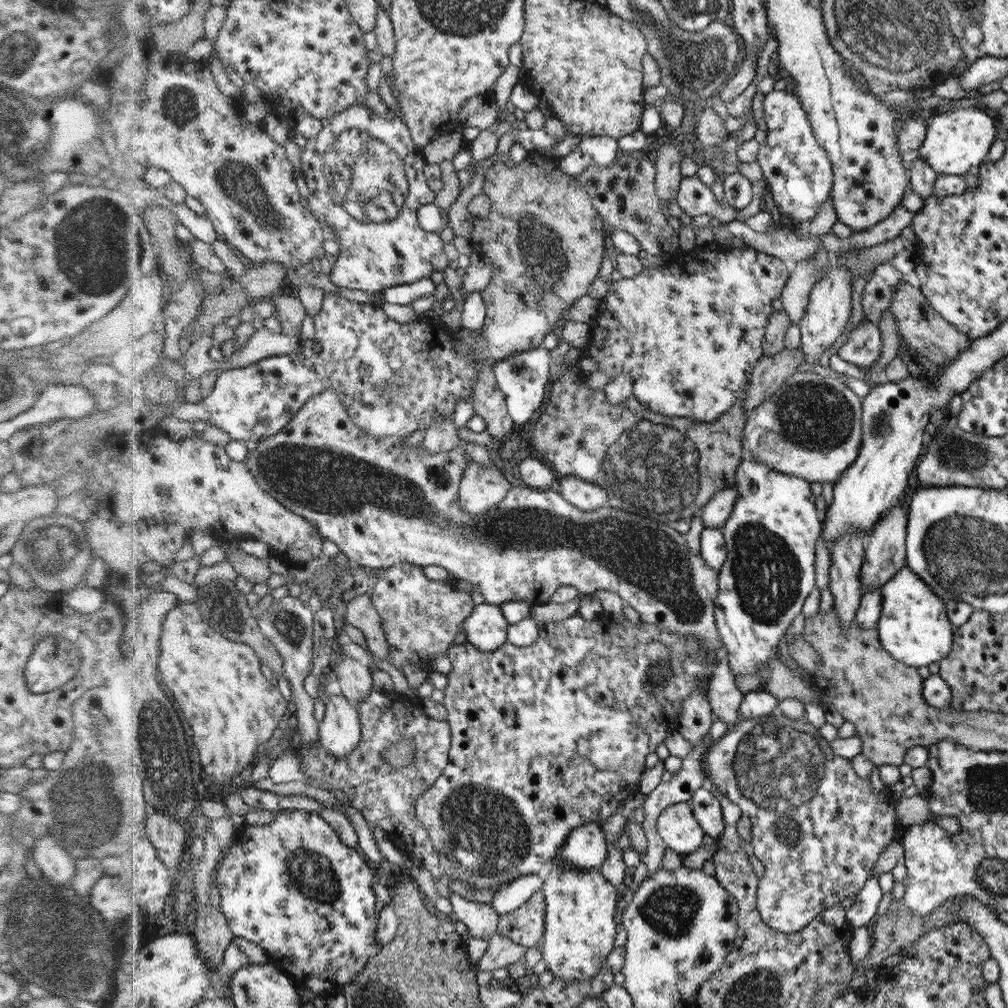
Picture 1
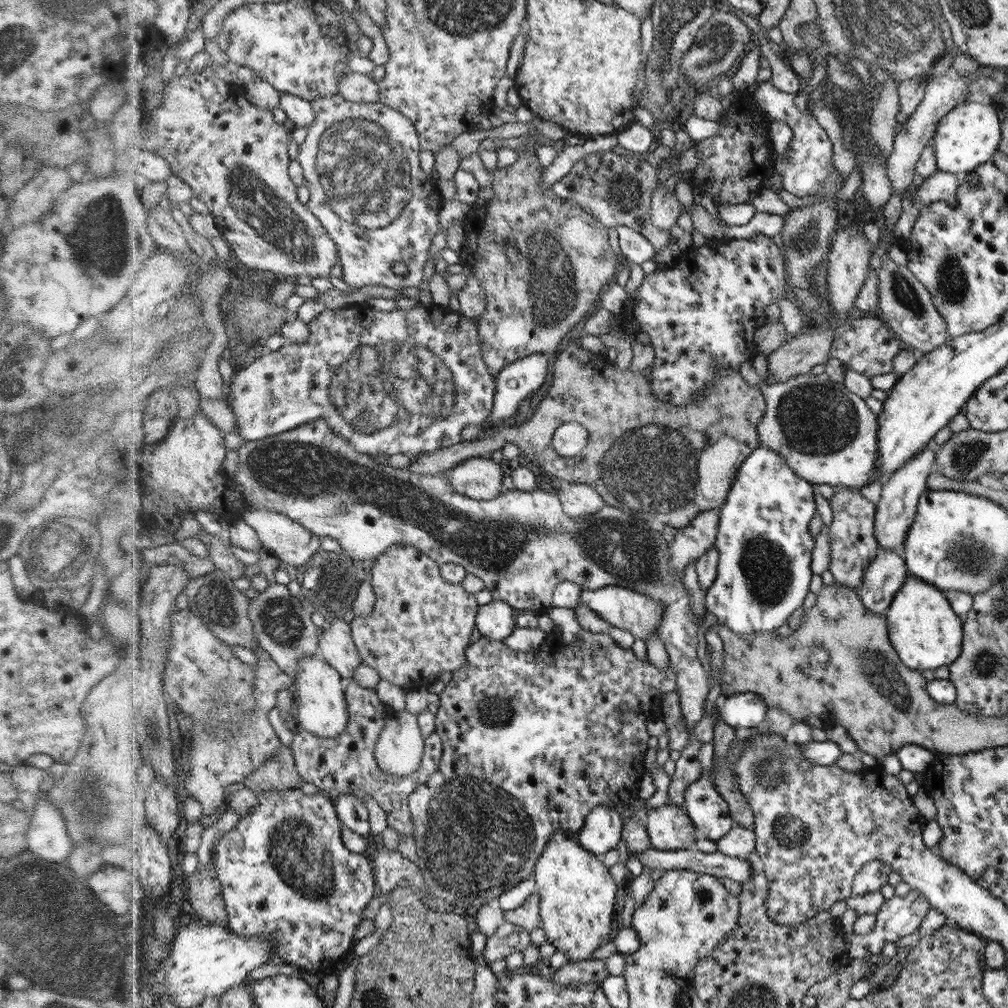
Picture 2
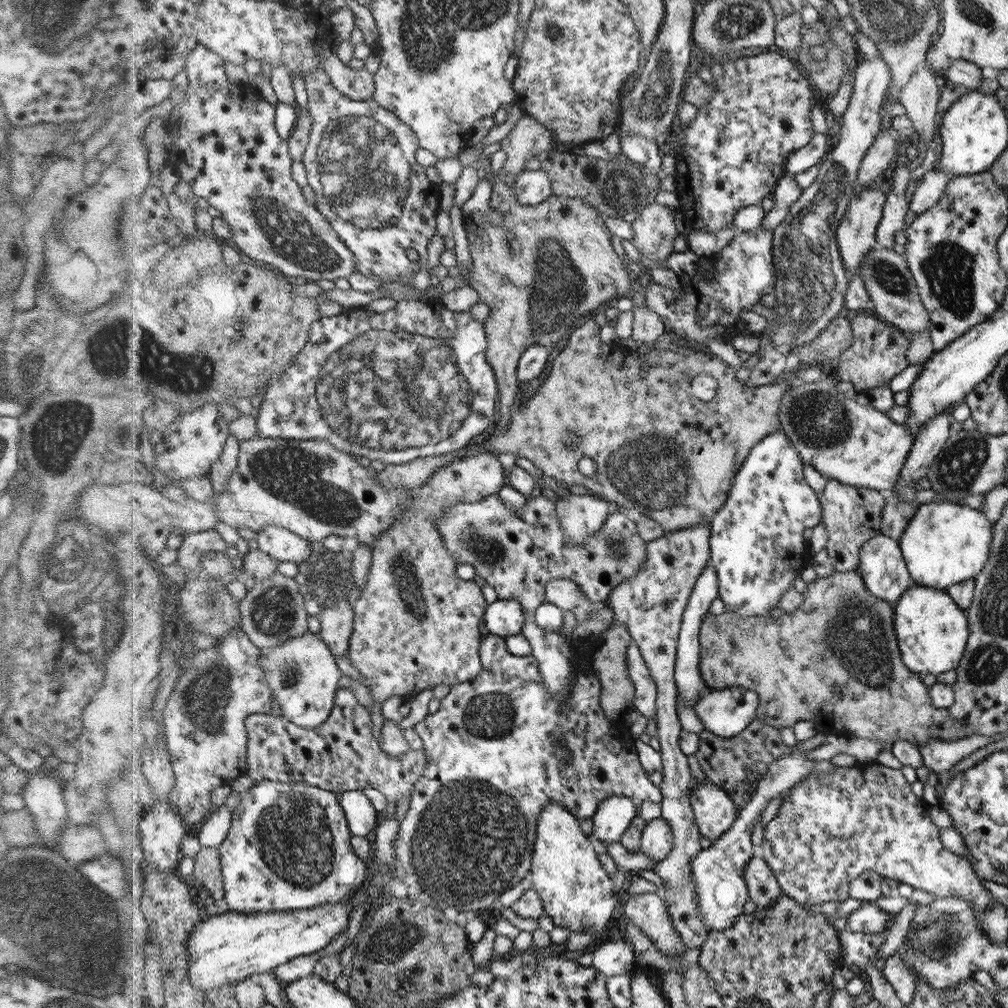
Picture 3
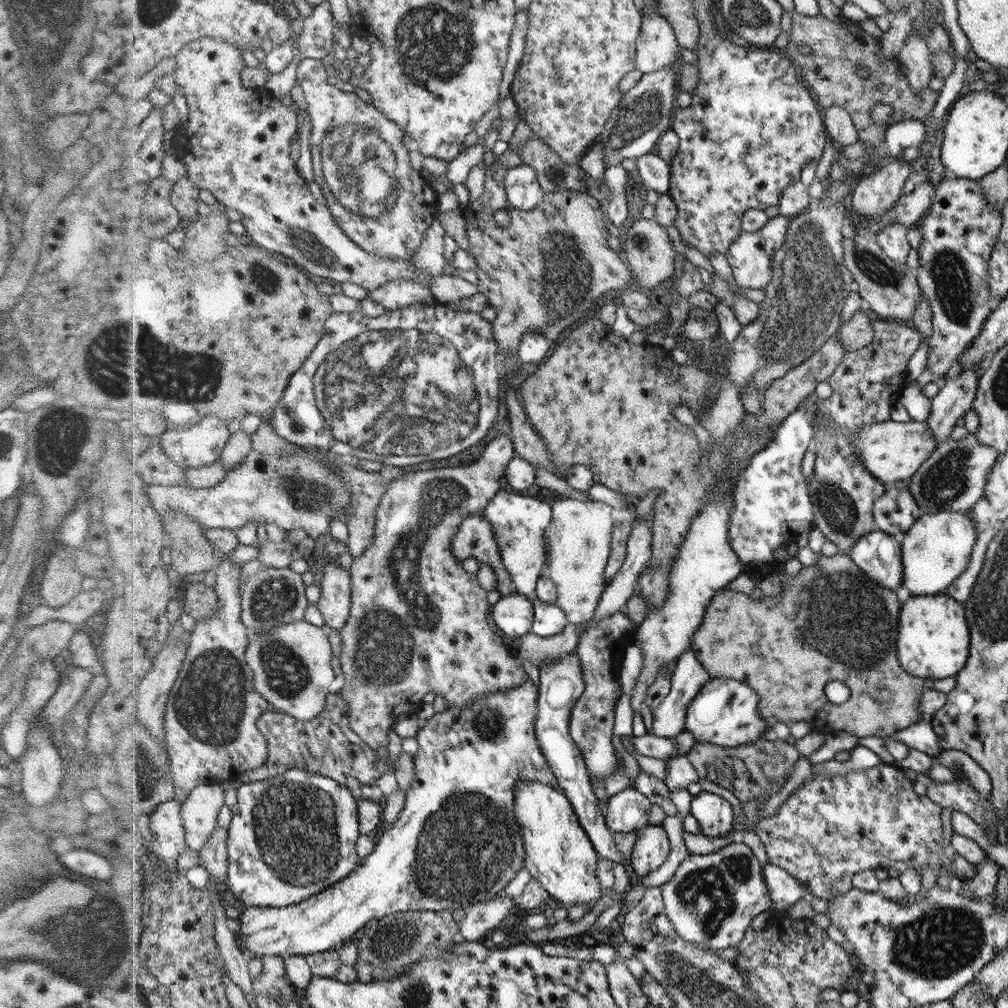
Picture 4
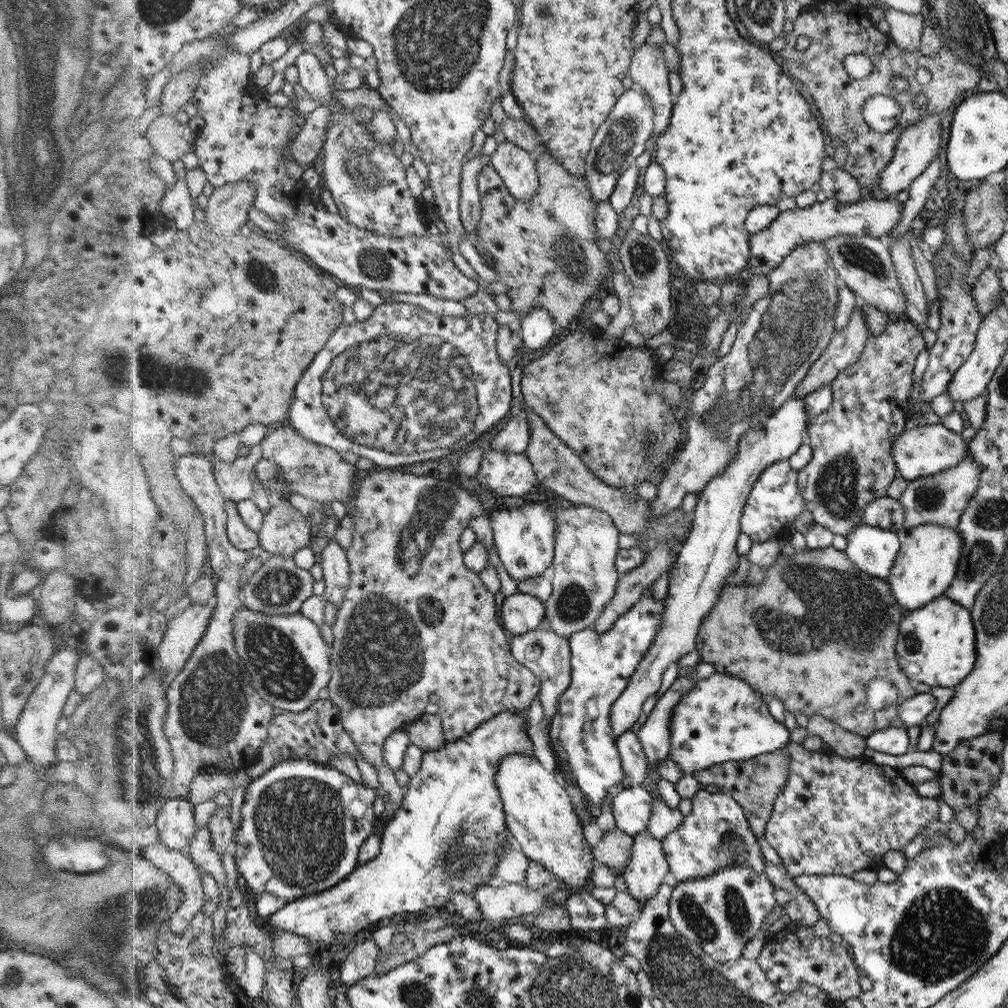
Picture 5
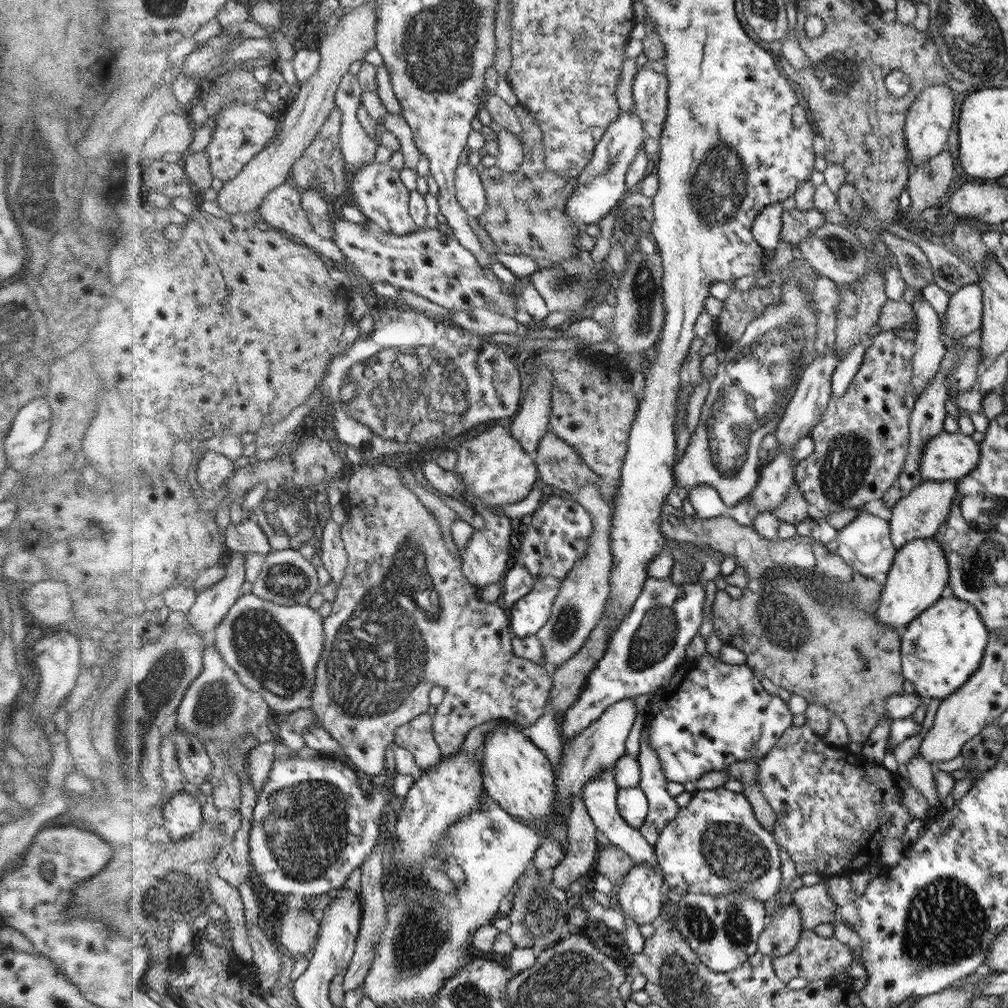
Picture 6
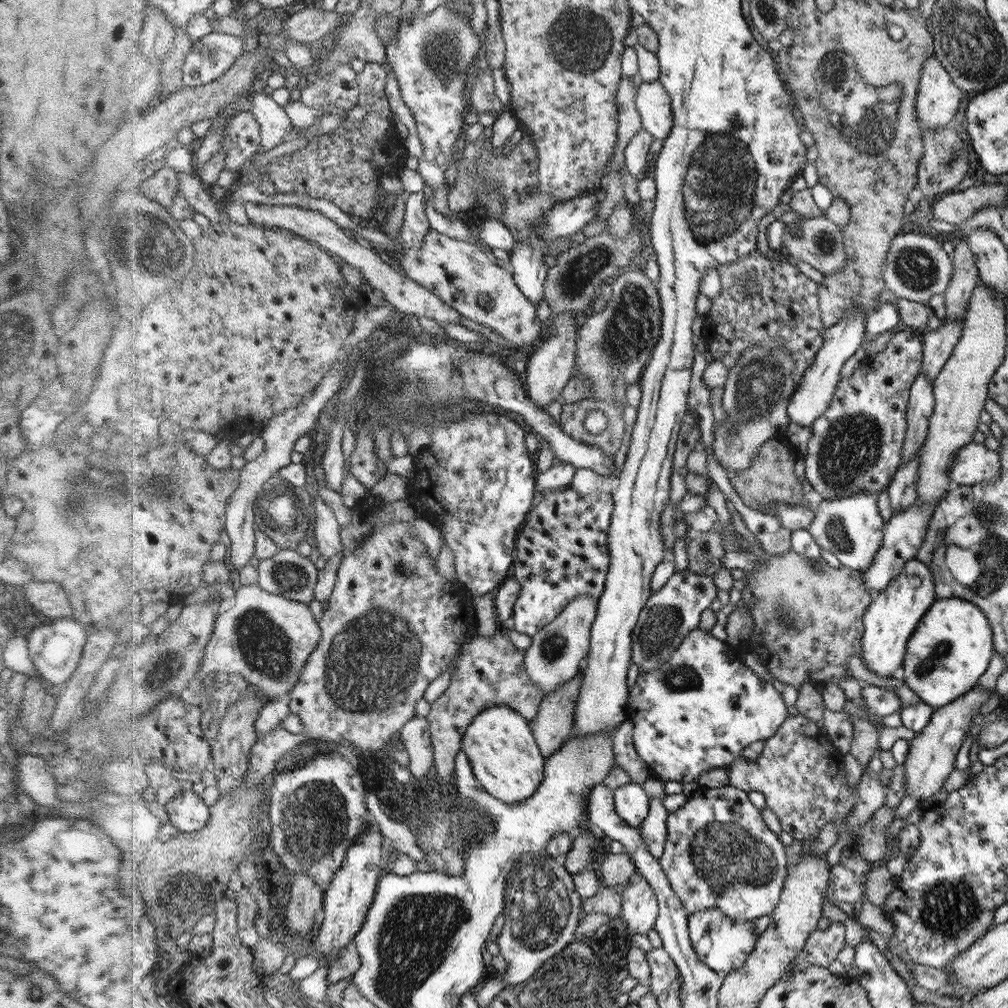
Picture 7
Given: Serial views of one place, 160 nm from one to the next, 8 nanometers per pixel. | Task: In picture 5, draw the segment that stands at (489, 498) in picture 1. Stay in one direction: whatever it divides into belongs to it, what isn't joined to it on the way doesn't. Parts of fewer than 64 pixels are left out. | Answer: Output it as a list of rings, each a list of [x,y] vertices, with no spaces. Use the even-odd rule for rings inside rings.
[[[524,406],[520,415],[510,416],[504,421],[503,428],[490,440],[490,447],[494,451],[523,453],[528,450],[528,442],[531,441],[530,426],[528,426],[527,412],[530,409]],[[375,468],[370,471],[362,480],[358,482],[357,508],[360,512],[360,520],[356,515],[356,522],[351,523],[355,527],[353,544],[349,548],[349,561],[351,564],[352,585],[348,590],[344,604],[341,606],[338,618],[333,625],[334,641],[332,646],[333,681],[326,690],[326,695],[342,709],[342,722],[346,732],[354,738],[358,745],[358,753],[369,764],[376,766],[378,779],[380,780],[380,792],[386,794],[387,799],[401,805],[406,789],[402,788],[395,779],[395,772],[386,764],[384,760],[384,743],[386,738],[398,730],[404,722],[414,720],[420,712],[425,712],[426,704],[429,703],[428,696],[436,694],[439,699],[438,706],[443,735],[446,741],[454,742],[462,738],[465,734],[473,731],[484,721],[491,719],[495,714],[504,711],[527,712],[532,699],[542,689],[539,677],[523,663],[520,663],[515,656],[510,654],[511,644],[502,630],[502,626],[496,620],[496,602],[494,593],[488,592],[482,580],[475,571],[472,571],[463,561],[464,552],[459,545],[459,538],[463,530],[469,526],[471,518],[484,514],[484,502],[482,498],[474,497],[466,488],[459,487],[452,483],[450,479],[440,479],[429,475],[408,474],[405,470],[399,471],[391,468]]]

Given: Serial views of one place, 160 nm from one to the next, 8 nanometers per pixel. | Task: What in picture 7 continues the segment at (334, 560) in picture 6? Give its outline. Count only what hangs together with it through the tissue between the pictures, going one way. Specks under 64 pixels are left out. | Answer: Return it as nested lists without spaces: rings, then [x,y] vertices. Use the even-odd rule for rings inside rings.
[[[321,497],[316,498],[315,508],[314,525],[318,550],[326,560],[330,561],[345,550],[343,528],[339,518],[336,518],[336,511],[332,510]]]

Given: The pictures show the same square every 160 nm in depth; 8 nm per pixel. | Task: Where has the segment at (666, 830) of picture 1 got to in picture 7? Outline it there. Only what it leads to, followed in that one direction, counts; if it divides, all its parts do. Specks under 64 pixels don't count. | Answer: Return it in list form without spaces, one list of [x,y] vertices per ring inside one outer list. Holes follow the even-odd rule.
[[[646,879],[627,883],[622,895],[621,918],[627,930],[647,934],[654,929],[659,917],[659,901],[655,890]]]

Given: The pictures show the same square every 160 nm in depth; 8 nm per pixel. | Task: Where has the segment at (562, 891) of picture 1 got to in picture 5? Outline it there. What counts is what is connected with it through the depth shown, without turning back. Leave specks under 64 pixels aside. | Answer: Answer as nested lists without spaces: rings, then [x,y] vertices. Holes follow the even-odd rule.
[[[510,754],[503,758],[496,772],[496,788],[503,802],[506,826],[520,851],[530,861],[550,870],[572,893],[580,891],[592,870],[592,852],[582,836],[572,798],[557,774],[547,770],[535,755]]]

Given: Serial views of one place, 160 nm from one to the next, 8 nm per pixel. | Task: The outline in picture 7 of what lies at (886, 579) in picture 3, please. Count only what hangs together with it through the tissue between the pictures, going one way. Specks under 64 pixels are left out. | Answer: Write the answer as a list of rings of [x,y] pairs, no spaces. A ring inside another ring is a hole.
[[[857,492],[840,498],[824,498],[815,510],[808,530],[821,549],[832,552],[845,567],[864,571],[873,564],[885,536],[885,523],[876,504],[879,493]]]

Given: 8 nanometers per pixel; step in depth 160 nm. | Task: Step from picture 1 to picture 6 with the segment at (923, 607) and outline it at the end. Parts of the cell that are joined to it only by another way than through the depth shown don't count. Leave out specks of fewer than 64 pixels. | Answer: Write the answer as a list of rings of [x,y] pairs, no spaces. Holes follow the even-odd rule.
[[[952,597],[942,598],[920,613],[902,631],[901,637],[904,638],[904,674],[908,674],[916,694],[942,701],[978,670],[989,633],[975,606]]]

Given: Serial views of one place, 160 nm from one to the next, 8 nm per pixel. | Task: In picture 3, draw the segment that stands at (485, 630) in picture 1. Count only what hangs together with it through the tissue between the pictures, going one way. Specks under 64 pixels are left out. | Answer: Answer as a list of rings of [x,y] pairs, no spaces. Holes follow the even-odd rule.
[[[499,599],[487,608],[484,617],[486,632],[505,638],[520,634],[527,622],[524,613],[523,606],[517,600]]]

